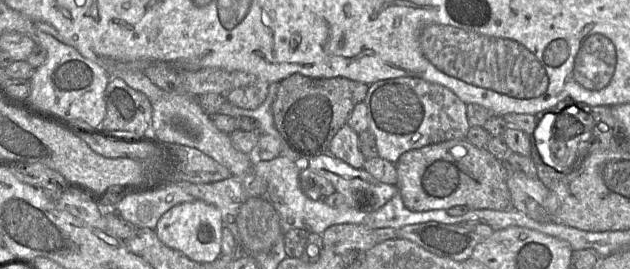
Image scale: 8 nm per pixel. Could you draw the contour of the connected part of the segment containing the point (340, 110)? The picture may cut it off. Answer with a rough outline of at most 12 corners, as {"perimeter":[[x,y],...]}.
{"perimeter":[[344,77],[282,80],[280,139],[306,162],[329,153],[369,85]]}

